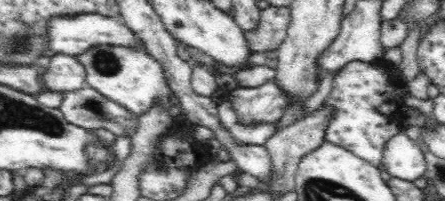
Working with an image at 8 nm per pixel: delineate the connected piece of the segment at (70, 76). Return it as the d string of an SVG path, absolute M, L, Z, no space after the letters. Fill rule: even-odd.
M52 54L49 61L40 76L44 90L63 94L87 87L86 69L73 55Z

